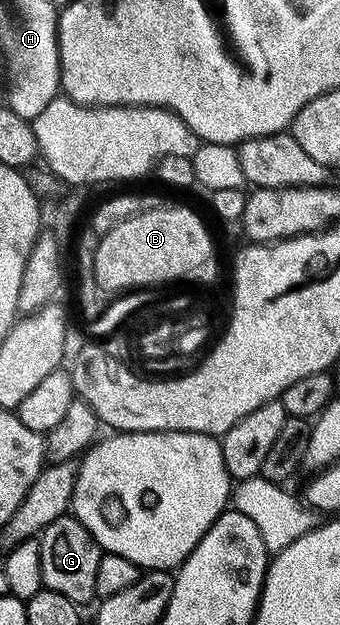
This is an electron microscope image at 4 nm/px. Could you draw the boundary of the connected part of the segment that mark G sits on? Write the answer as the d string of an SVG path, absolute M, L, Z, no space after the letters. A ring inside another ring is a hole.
M65 516L54 520L46 529L41 530L38 541L43 589L58 592L66 596L66 600L77 604L93 601L96 598L98 560L102 551L88 534L88 529L80 525L75 518Z

